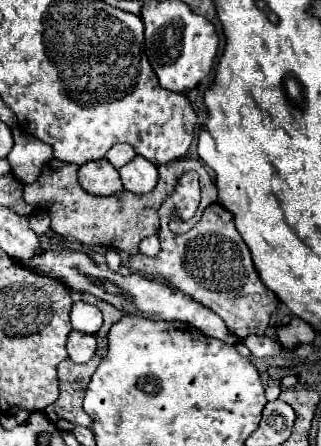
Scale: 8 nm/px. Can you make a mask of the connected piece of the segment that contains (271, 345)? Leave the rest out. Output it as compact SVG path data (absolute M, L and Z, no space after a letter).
M251 334L247 338L241 340L241 344L245 344L253 356L277 356L277 354L287 354L285 348L277 342L277 340L271 340L267 336L257 336L257 334Z

